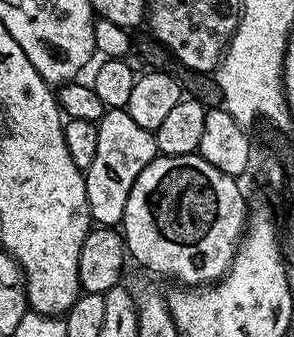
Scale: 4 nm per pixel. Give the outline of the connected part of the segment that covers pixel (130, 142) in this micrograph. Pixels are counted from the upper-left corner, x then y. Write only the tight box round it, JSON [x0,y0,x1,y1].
[85,107,156,227]

